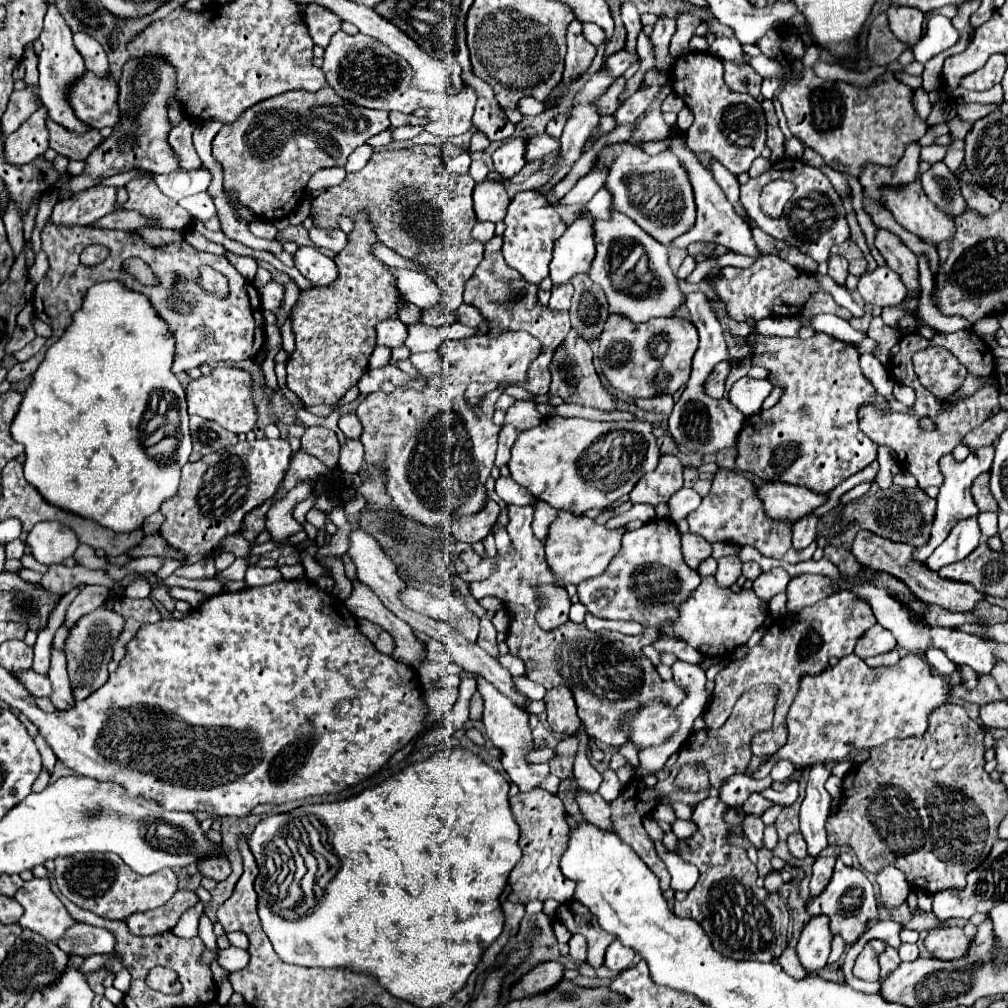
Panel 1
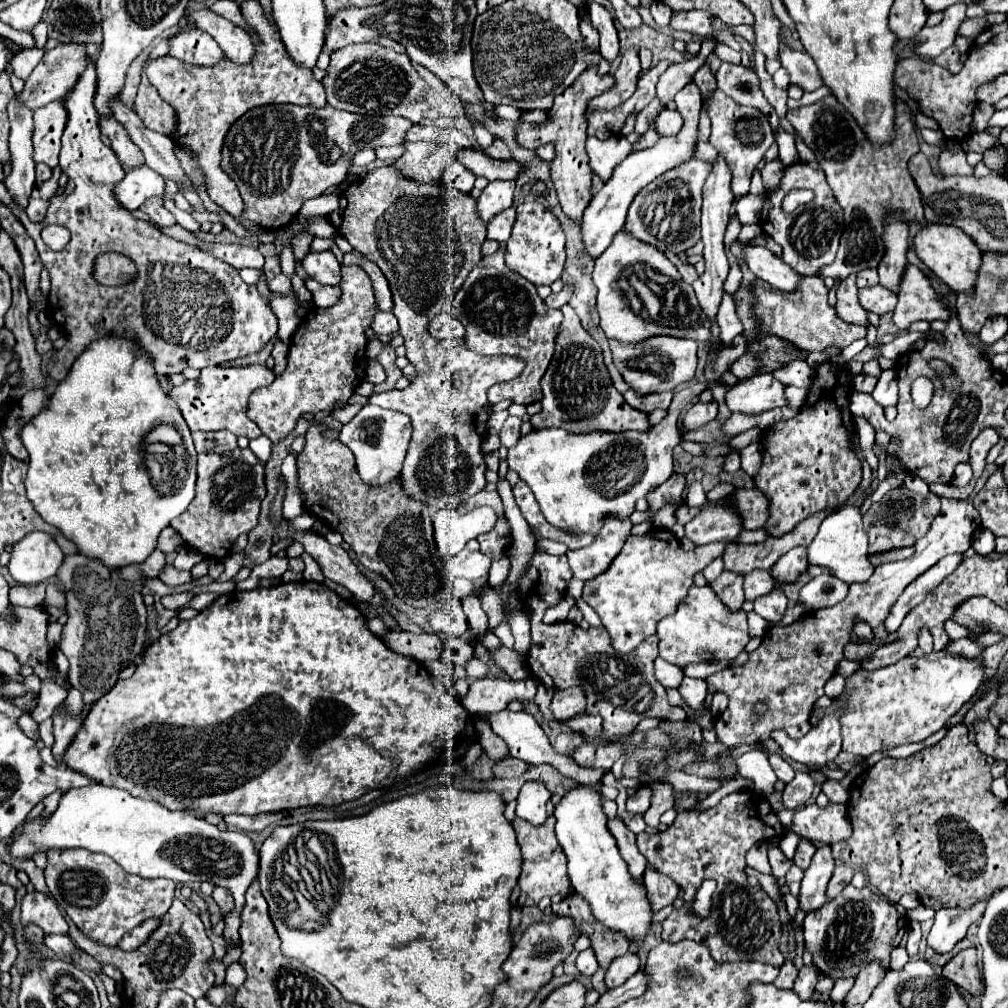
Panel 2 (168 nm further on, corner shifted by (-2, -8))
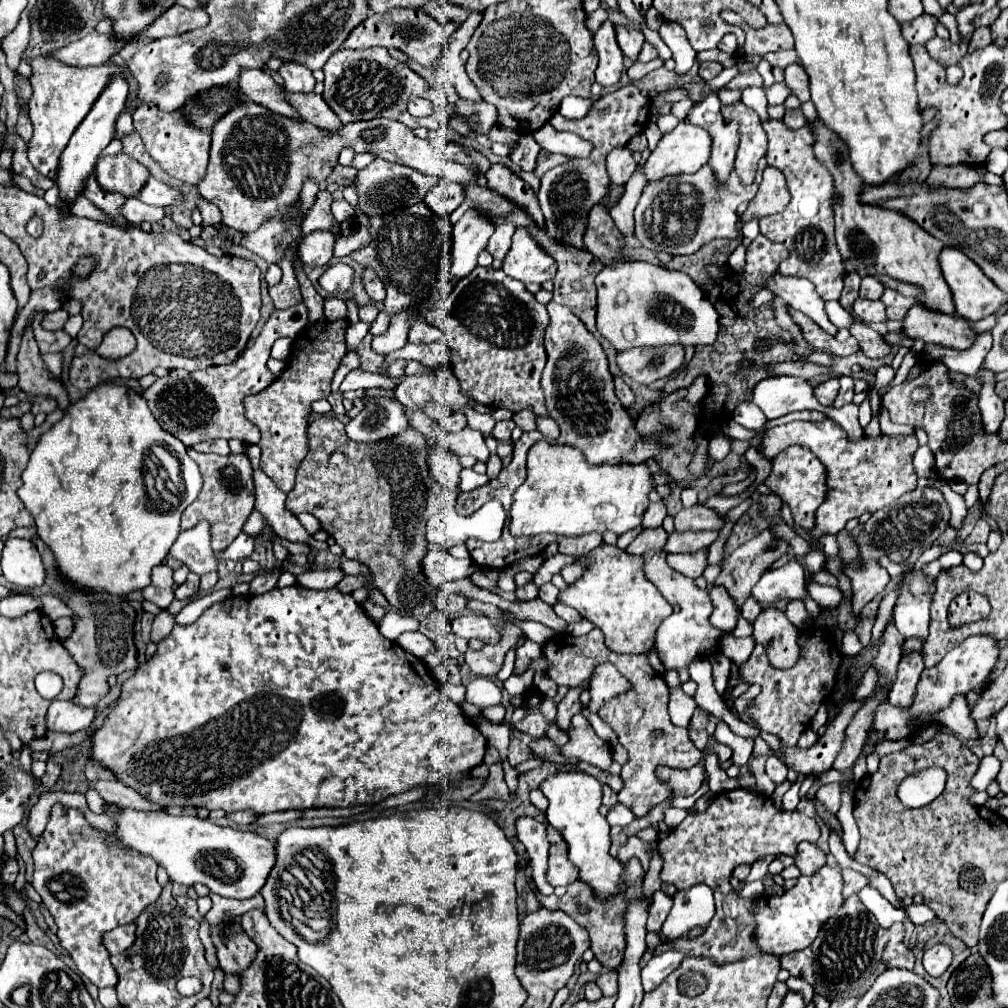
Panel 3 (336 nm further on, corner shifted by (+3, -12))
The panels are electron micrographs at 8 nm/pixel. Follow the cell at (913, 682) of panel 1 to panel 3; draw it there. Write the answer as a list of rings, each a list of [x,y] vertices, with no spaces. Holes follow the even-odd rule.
[[[982,634],[966,638],[954,650],[950,650],[940,664],[936,664],[934,668],[922,670],[920,682],[918,682],[916,692],[914,692],[914,702],[908,708],[892,706],[890,700],[884,700],[884,702],[878,704],[878,708],[874,712],[874,720],[872,720],[872,724],[868,728],[868,734],[866,734],[866,744],[876,746],[884,738],[888,738],[888,740],[912,738],[914,732],[918,732],[920,726],[930,726],[934,722],[936,714],[950,706],[954,696],[958,696],[958,694],[966,696],[978,684],[986,682],[994,664],[996,664],[996,660],[998,660],[996,640],[992,640],[988,636],[982,636]]]

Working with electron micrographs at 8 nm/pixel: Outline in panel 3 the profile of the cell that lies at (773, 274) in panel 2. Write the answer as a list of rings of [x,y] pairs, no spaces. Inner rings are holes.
[[[774,272],[764,278],[764,284],[778,298],[786,300],[786,304],[812,318],[822,330],[826,330],[828,334],[836,334],[836,326],[828,320],[824,312],[824,300],[816,294],[812,282],[798,276],[794,278],[794,276],[782,276],[780,272]]]

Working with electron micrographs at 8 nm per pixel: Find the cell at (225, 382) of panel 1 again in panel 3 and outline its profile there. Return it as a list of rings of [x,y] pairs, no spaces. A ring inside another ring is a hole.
[[[300,302],[288,310],[274,310],[264,330],[252,344],[228,366],[212,366],[198,372],[172,370],[168,376],[158,378],[146,392],[144,398],[154,412],[156,420],[164,430],[174,434],[184,446],[194,446],[204,440],[232,440],[238,438],[244,444],[258,444],[258,428],[246,420],[242,398],[268,388],[274,376],[266,368],[272,344],[282,336],[296,336],[308,324],[308,308]]]

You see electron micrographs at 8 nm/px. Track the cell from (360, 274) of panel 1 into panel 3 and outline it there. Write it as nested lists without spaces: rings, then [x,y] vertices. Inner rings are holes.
[[[340,318],[334,322],[322,320],[306,326],[292,342],[292,352],[286,362],[288,368],[266,390],[244,398],[246,418],[252,424],[256,424],[262,434],[258,442],[258,446],[262,448],[260,466],[284,494],[292,490],[296,466],[308,452],[306,426],[310,416],[310,404],[314,400],[328,398],[334,372],[338,370],[342,358],[348,352],[346,348],[348,324],[350,324],[348,318]]]

